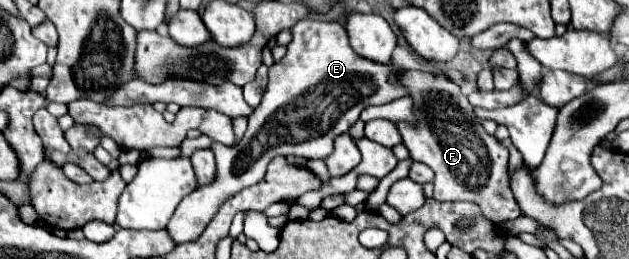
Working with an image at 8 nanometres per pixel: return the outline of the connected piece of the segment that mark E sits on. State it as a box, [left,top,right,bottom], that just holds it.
[168,21,406,243]

